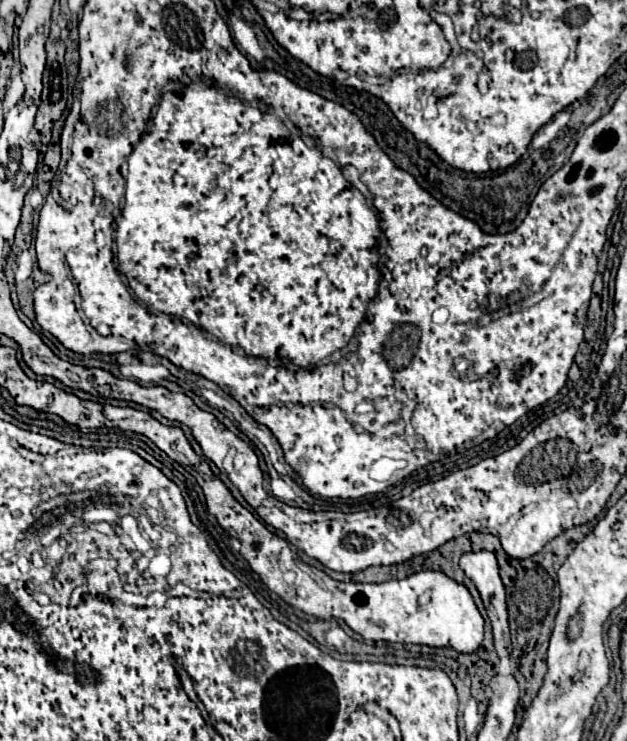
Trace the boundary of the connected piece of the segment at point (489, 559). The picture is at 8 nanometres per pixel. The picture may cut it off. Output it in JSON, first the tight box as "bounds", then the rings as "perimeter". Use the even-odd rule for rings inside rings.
{"bounds":[460,550,512,646],"perimeter":[[[488,550],[468,552],[460,558],[460,568],[474,582],[476,590],[482,596],[484,608],[494,630],[494,646],[512,646],[506,608],[506,588],[498,574],[496,556]]]}

